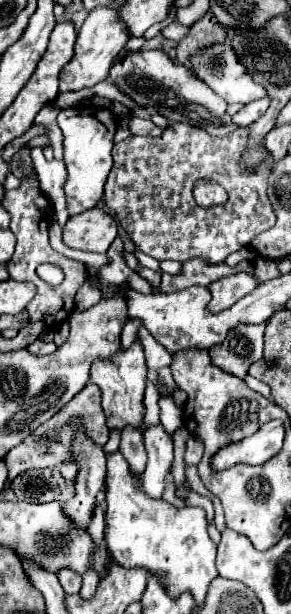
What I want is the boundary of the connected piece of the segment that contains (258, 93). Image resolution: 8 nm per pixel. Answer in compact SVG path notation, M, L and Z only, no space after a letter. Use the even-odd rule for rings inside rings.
M227 43L207 47L207 51L195 55L193 73L227 103L247 105L267 95L261 85L255 85L255 81L247 77L247 71L243 71L243 65L231 55Z

